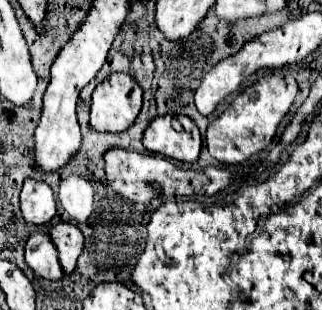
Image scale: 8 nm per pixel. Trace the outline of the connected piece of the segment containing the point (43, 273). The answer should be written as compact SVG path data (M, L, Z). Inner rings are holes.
M37 231L29 237L25 245L25 261L35 271L35 275L43 279L57 281L63 277L63 269L57 261L57 249L49 237L49 233Z

